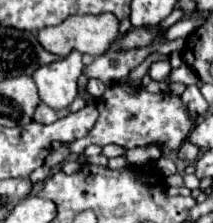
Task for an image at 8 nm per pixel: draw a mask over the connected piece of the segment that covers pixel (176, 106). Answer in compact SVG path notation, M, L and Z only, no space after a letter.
M118 82L106 88L104 96L96 100L96 108L100 112L94 128L82 138L76 140L72 146L78 148L74 152L84 152L90 145L106 146L118 144L122 148L146 148L146 146L158 146L162 154L176 152L184 140L188 138L188 132L192 130L192 120L188 114L188 108L180 100L180 96L170 92L150 94L146 90L134 94L134 88L126 82Z

